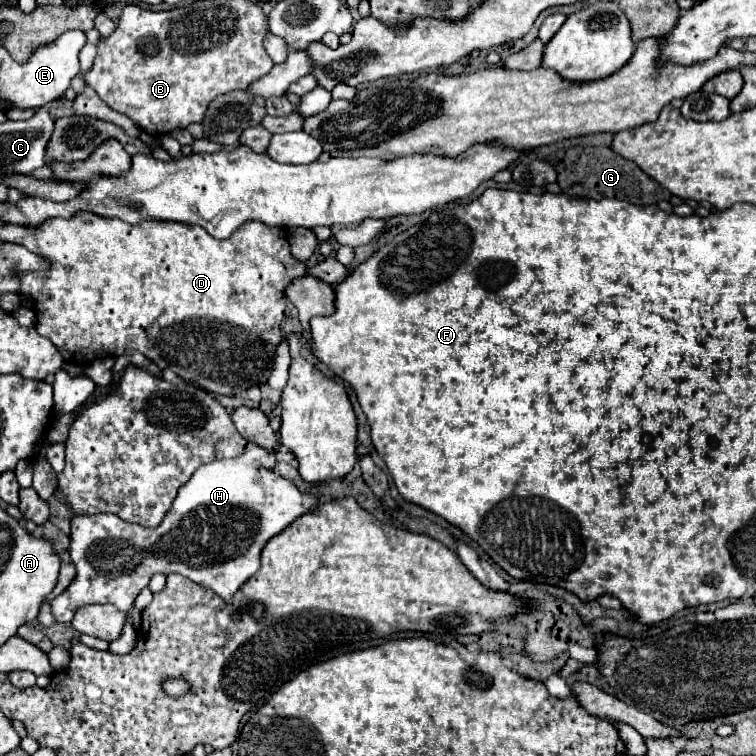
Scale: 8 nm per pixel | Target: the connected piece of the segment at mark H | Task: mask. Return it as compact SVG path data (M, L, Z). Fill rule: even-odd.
M242 456L232 460L214 460L204 464L194 472L194 476L180 488L174 504L164 516L158 528L144 528L138 524L128 524L114 514L92 514L74 516L70 526L70 558L76 564L76 578L72 584L52 600L52 614L56 622L72 622L78 608L86 604L114 604L129 616L134 598L144 590L154 574L178 572L204 588L214 590L224 600L232 600L232 594L260 568L260 552L264 544L280 534L292 520L300 514L310 512L318 506L318 498L312 494L302 494L290 480L278 476L274 470L262 468L254 460L244 460Z

